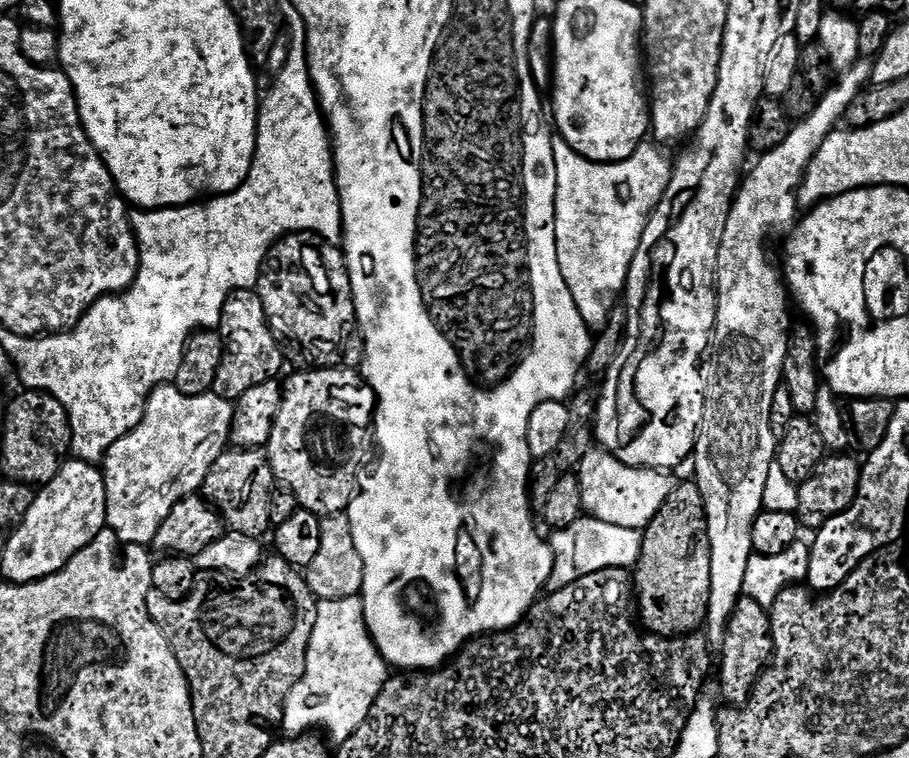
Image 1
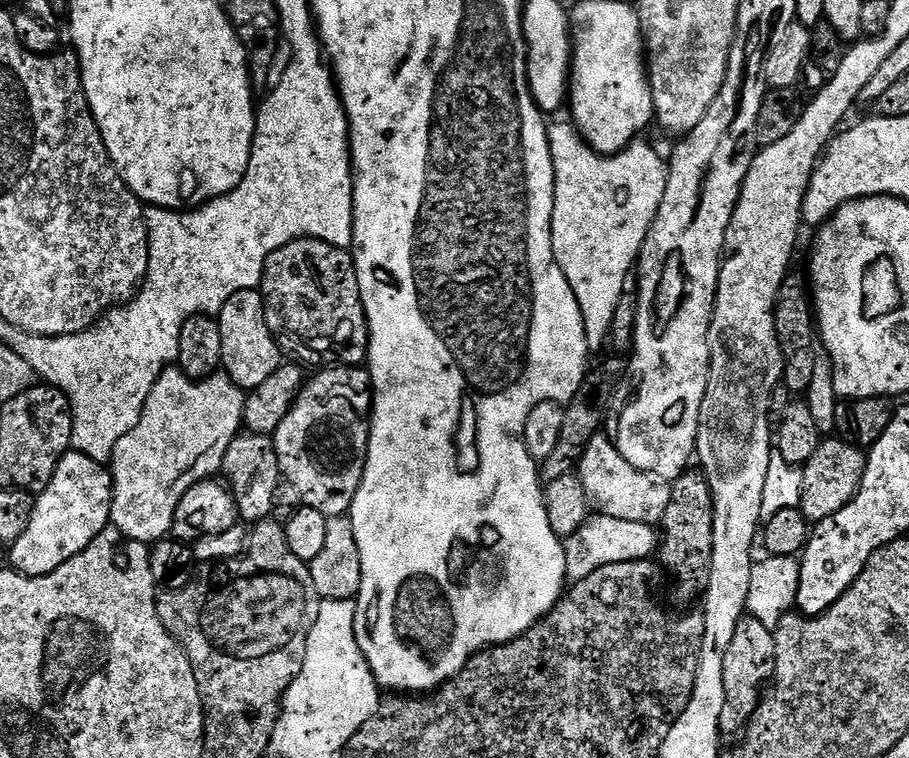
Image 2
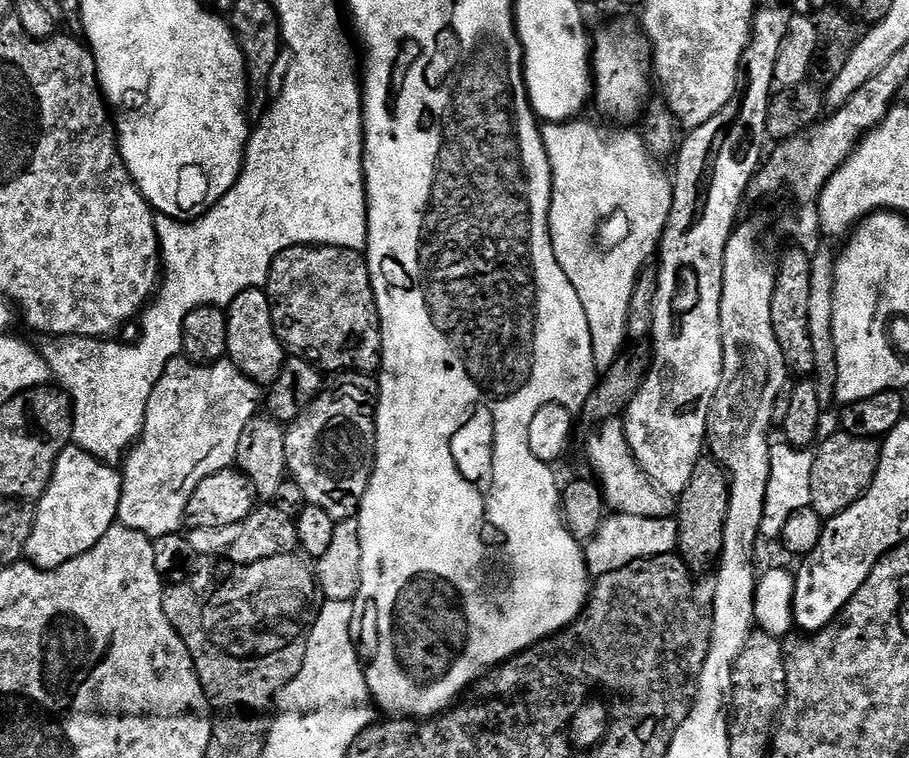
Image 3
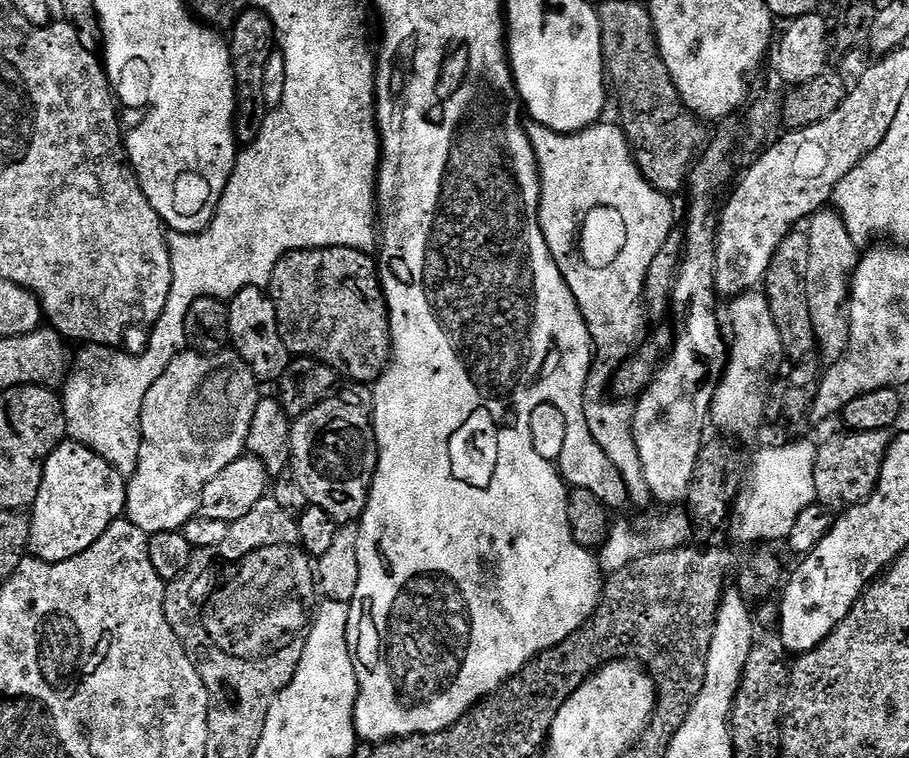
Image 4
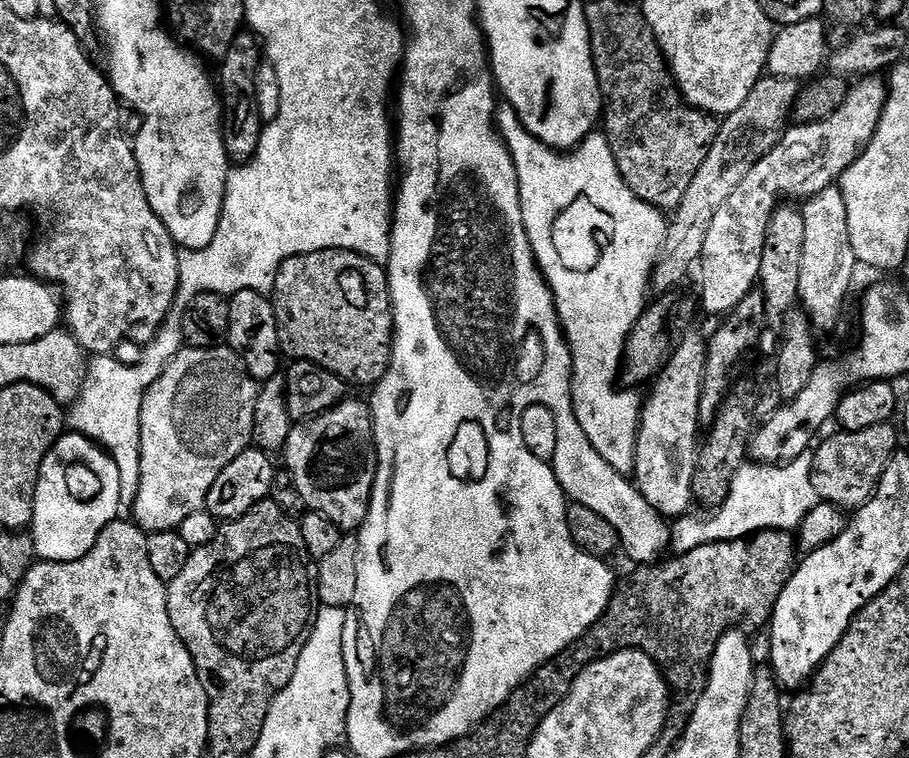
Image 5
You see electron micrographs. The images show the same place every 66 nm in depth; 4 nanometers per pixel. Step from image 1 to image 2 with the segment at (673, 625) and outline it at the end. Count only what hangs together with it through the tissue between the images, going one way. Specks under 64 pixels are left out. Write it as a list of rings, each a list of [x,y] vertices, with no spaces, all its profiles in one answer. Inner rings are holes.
[[[688,470],[674,481],[671,490],[670,506],[666,506],[662,535],[658,540],[658,557],[664,563],[665,570],[676,579],[677,594],[688,600],[704,592],[711,570],[711,550],[714,546],[711,488],[703,474]]]

